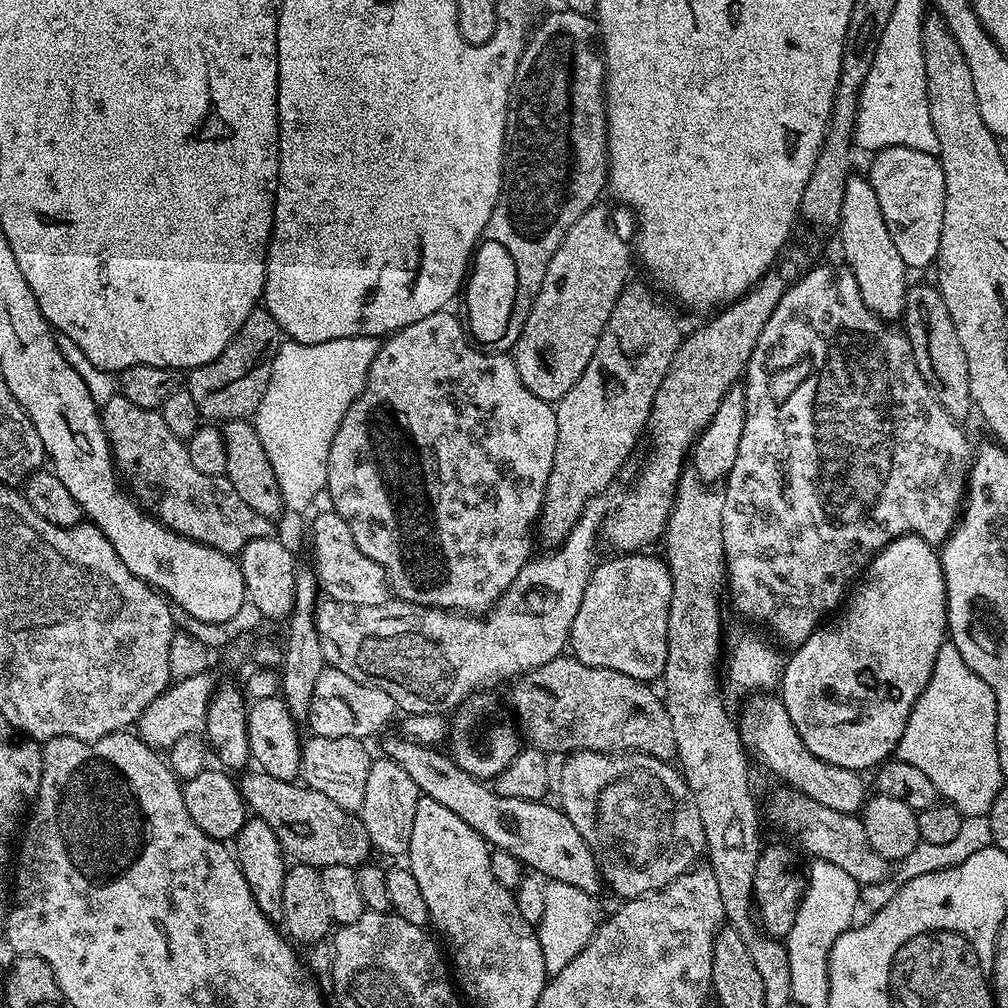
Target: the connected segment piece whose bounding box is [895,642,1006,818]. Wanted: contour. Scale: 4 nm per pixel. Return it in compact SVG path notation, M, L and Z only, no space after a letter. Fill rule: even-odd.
M946 642L938 650L938 658L934 662L934 670L926 690L914 702L910 718L906 722L906 730L902 734L895 755L899 759L910 762L910 766L918 766L930 782L934 782L937 793L947 803L953 804L961 816L987 817L994 798L999 794L1006 777L1002 774L998 762L998 746L996 745L996 699L994 690L970 670L962 654L950 643Z

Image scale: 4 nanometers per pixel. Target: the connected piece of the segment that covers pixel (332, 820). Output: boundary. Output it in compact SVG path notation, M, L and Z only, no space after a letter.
M248 770L241 776L244 777L239 777L238 780L240 797L244 799L249 813L255 819L270 826L277 836L282 852L289 861L297 864L309 864L311 868L319 869L326 866L350 866L357 869L371 857L368 855L373 855L372 843L359 815L343 812L334 802L330 802L330 798L326 798L326 794L318 794L318 790L301 786L291 780L270 778L270 774L259 770Z

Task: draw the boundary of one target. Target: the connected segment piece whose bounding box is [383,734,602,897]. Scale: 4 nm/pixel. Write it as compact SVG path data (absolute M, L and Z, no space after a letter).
M403 734L395 735L385 738L383 755L398 762L398 766L402 766L402 770L414 778L414 786L418 786L421 796L439 802L446 806L446 810L454 810L454 814L458 814L458 818L462 818L466 826L488 841L493 849L506 850L506 854L519 860L525 869L533 868L533 873L541 877L549 876L549 881L569 884L591 896L601 895L602 877L592 848L582 834L578 834L574 822L570 822L568 815L555 803L502 798L485 781L475 780L466 774L466 770L452 761L451 755L444 753L443 756L439 749L415 744Z

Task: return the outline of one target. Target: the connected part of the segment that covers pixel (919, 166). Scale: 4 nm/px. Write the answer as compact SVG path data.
M908 142L889 143L871 157L872 165L866 169L870 186L874 186L874 194L878 194L878 206L882 206L882 218L886 218L886 230L890 230L894 247L898 254L902 254L902 262L910 270L924 268L927 264L928 267L935 265L938 242L942 238L942 214L946 202L946 178L940 161L931 151L923 152L920 148L923 147Z

